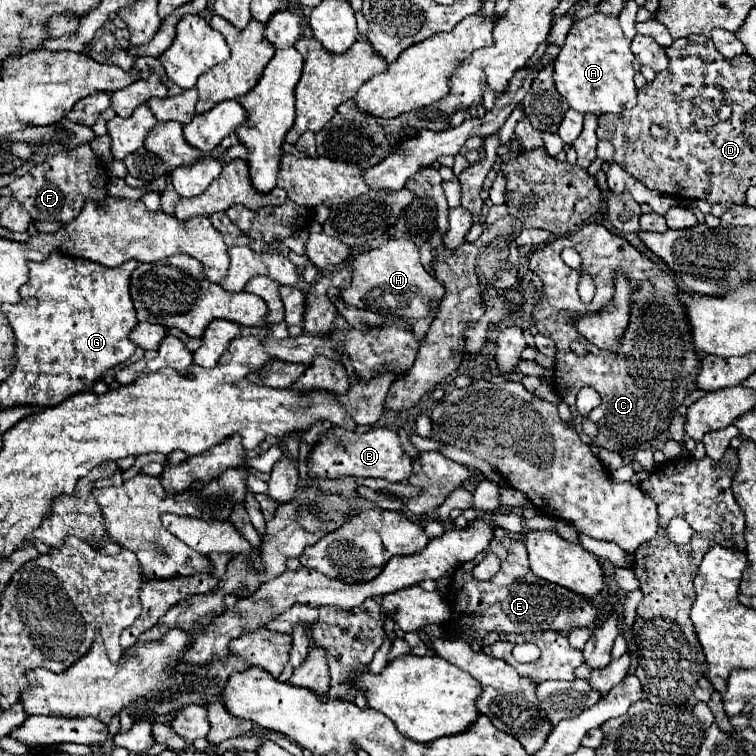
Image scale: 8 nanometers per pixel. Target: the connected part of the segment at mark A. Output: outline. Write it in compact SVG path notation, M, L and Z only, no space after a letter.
M594 13L572 25L564 47L554 63L556 89L568 105L580 113L620 113L636 105L634 55L616 17Z

